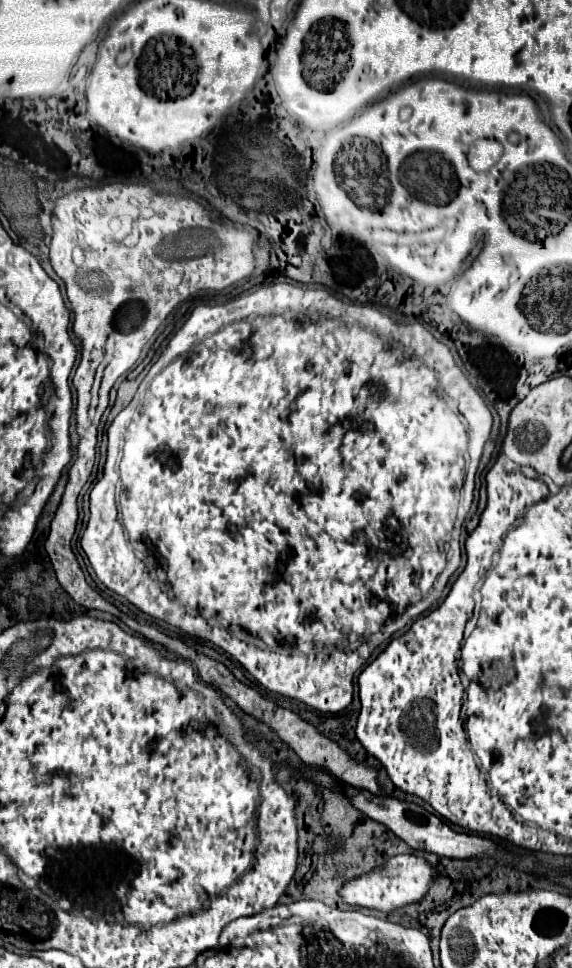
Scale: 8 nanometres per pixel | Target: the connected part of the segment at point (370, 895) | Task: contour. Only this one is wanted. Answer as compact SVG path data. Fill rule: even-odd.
M414 853L396 855L396 857L388 859L382 867L366 873L358 879L352 879L352 881L344 883L344 887L340 889L340 895L348 905L392 911L396 907L402 907L402 905L408 905L408 903L414 903L414 901L422 899L426 895L428 887L430 887L432 875L434 875L432 867L422 857L416 857Z

